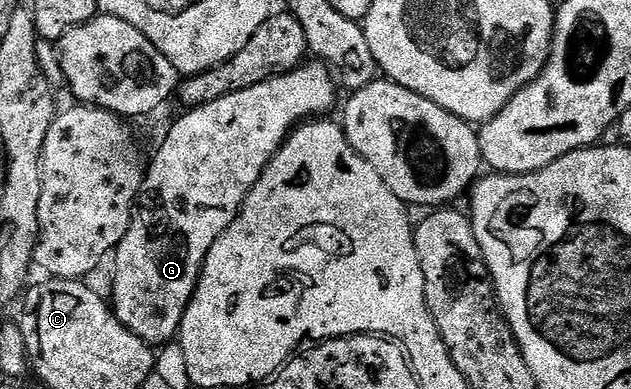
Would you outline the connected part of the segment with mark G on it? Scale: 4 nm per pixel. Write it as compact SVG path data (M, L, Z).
M318 59L308 60L306 63L298 65L295 69L290 69L287 73L276 73L274 77L265 79L265 83L257 83L253 87L245 87L245 91L233 91L233 95L225 95L208 105L202 105L196 109L187 109L184 117L179 117L175 121L175 126L163 137L163 142L159 145L159 150L155 153L155 158L150 158L149 164L145 169L143 188L137 198L138 208L131 214L129 231L121 239L121 243L113 251L113 261L115 257L115 274L111 277L111 297L109 304L115 314L115 318L121 322L133 335L137 335L141 340L146 341L152 347L162 347L168 342L176 340L179 328L183 322L183 316L187 310L187 304L191 302L191 296L195 293L195 288L199 282L199 272L203 269L205 259L217 243L217 239L233 223L235 216L241 211L249 191L261 179L265 167L273 159L273 155L283 146L292 129L308 119L318 118L320 115L327 115L335 105L335 89L337 81L333 76L332 70Z

